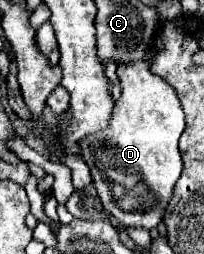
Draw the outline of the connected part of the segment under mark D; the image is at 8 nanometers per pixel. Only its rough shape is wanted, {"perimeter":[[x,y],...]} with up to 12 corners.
{"perimeter":[[142,62],[118,68],[110,126],[82,140],[104,208],[162,222],[184,112]]}

